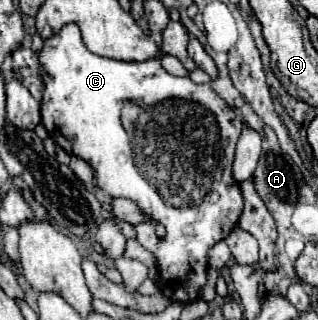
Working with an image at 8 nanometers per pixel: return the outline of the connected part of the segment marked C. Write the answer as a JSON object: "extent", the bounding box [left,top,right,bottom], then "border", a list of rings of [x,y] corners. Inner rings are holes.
{"extent":[40,24,242,302],"border":[[[66,24],[58,34],[44,42],[40,52],[40,76],[44,80],[42,96],[42,124],[50,138],[68,154],[86,160],[96,176],[98,186],[108,196],[130,198],[148,216],[150,222],[134,226],[136,240],[154,254],[158,264],[156,286],[172,302],[194,302],[206,286],[208,250],[224,240],[238,224],[242,214],[240,184],[232,178],[232,156],[242,132],[238,114],[212,90],[210,84],[194,84],[190,78],[168,74],[158,58],[124,64],[120,60],[92,54],[80,36],[76,24]],[[132,98],[162,98],[154,106],[138,106],[126,118],[126,104]],[[156,224],[166,228],[166,238],[156,238]]]}

